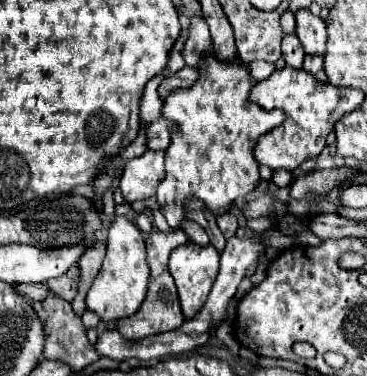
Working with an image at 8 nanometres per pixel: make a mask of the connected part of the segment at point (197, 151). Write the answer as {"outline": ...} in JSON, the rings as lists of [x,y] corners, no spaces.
{"outline":[[[209,52],[201,56],[201,66],[197,66],[197,72],[199,72],[197,84],[185,90],[175,90],[163,102],[163,116],[169,118],[177,126],[177,130],[173,130],[171,144],[165,150],[167,174],[157,188],[157,200],[165,220],[173,230],[177,230],[179,224],[185,220],[181,204],[187,196],[197,196],[213,210],[213,214],[223,214],[235,198],[253,192],[259,182],[259,164],[251,154],[253,146],[259,136],[277,128],[285,120],[285,114],[281,110],[267,112],[249,100],[251,76],[241,60],[217,60],[215,52]]]}

